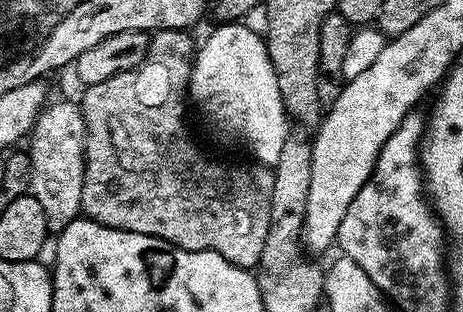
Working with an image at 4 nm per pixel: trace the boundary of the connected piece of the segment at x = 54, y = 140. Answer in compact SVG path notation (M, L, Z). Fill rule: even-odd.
M64 99L61 103L49 102L36 116L32 125L30 138L26 143L28 160L30 161L30 193L42 205L42 213L46 213L46 225L49 232L59 233L66 229L81 214L82 185L84 184L84 118L80 112L79 102Z

